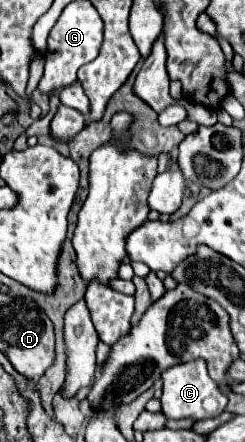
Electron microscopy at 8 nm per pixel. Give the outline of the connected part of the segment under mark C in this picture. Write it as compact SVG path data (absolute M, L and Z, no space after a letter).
M191 361L181 363L171 369L167 369L163 375L163 395L161 395L161 411L169 419L207 419L207 417L219 417L225 411L227 395L223 389L211 381L207 375L207 365L203 361Z

